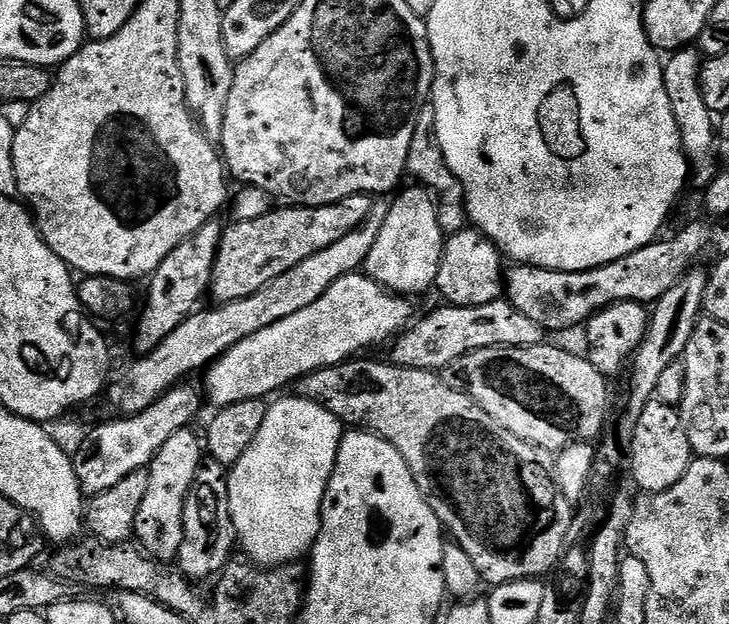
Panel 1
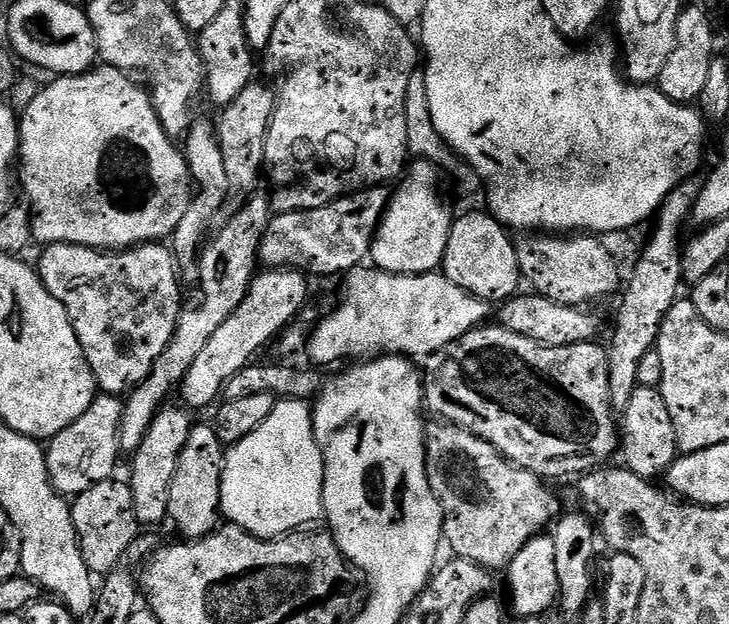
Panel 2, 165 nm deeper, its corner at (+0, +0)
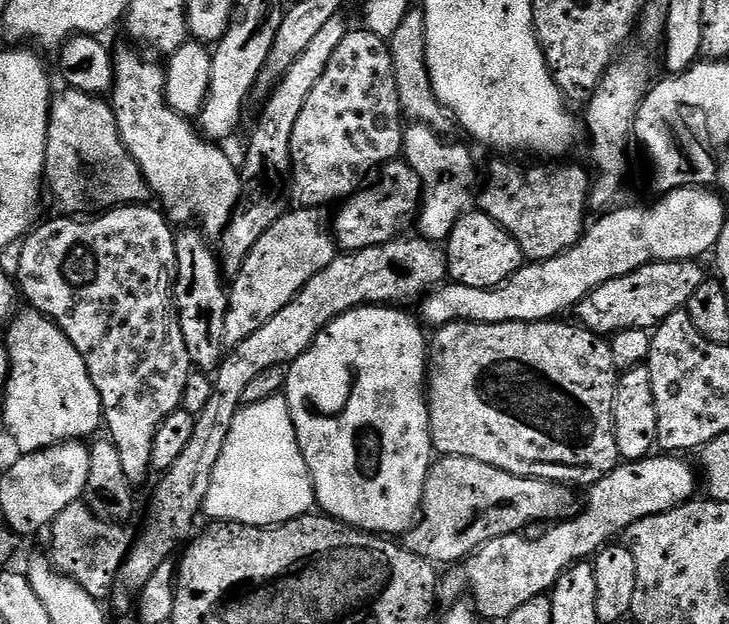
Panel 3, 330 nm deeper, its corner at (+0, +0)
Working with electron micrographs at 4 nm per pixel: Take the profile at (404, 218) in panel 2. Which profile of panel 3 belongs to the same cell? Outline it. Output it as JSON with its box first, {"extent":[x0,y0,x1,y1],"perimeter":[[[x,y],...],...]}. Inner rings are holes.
{"extent":[402,123,478,242],"perimeter":[[[413,123],[404,129],[404,147],[402,159],[420,175],[420,181],[424,187],[424,199],[420,205],[418,217],[418,232],[425,240],[437,242],[447,241],[449,234],[454,230],[456,223],[465,216],[467,212],[473,211],[478,200],[478,184],[476,188],[476,160],[472,152],[464,144],[452,144],[451,139],[430,130],[425,124]]]}

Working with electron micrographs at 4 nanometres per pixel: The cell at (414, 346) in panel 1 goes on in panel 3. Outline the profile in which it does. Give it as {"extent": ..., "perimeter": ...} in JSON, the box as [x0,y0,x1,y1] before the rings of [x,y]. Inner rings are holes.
{"extent":[574,260,706,337],"perimeter":[[[675,260],[647,264],[622,278],[614,278],[598,286],[574,309],[580,327],[589,328],[598,336],[611,337],[622,330],[646,328],[654,330],[670,314],[687,309],[690,298],[706,279],[703,263],[694,260]]]}

